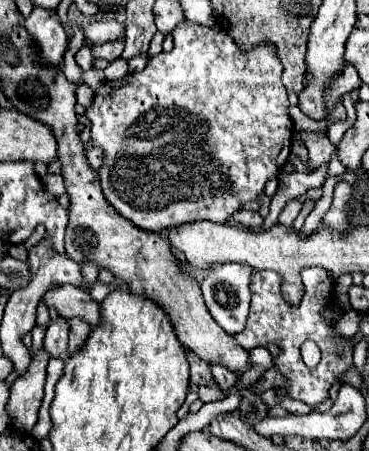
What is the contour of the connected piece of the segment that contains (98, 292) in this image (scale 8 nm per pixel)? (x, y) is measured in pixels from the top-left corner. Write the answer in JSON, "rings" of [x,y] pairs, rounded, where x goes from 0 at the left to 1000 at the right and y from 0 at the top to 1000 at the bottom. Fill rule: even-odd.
{"rings":[[[252,625],[247,634],[241,634],[241,647],[252,652],[252,661],[263,665],[263,670],[274,670],[285,656],[290,656],[290,647],[301,647],[301,643],[312,643],[322,634],[322,625],[301,625],[301,630],[274,630],[274,625]]]}

